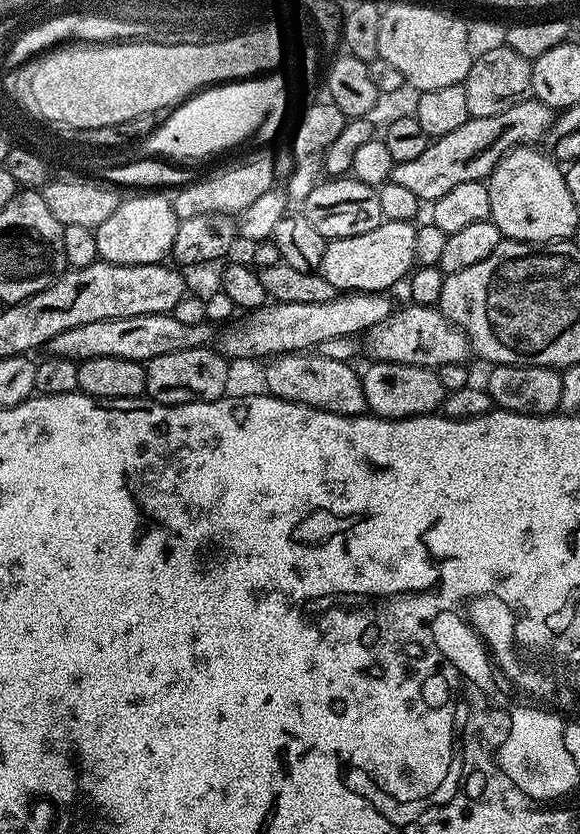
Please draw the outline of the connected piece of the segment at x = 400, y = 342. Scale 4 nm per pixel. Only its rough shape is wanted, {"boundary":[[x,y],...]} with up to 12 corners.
{"boundary":[[413,303],[368,329],[373,361],[464,364],[468,337]]}

